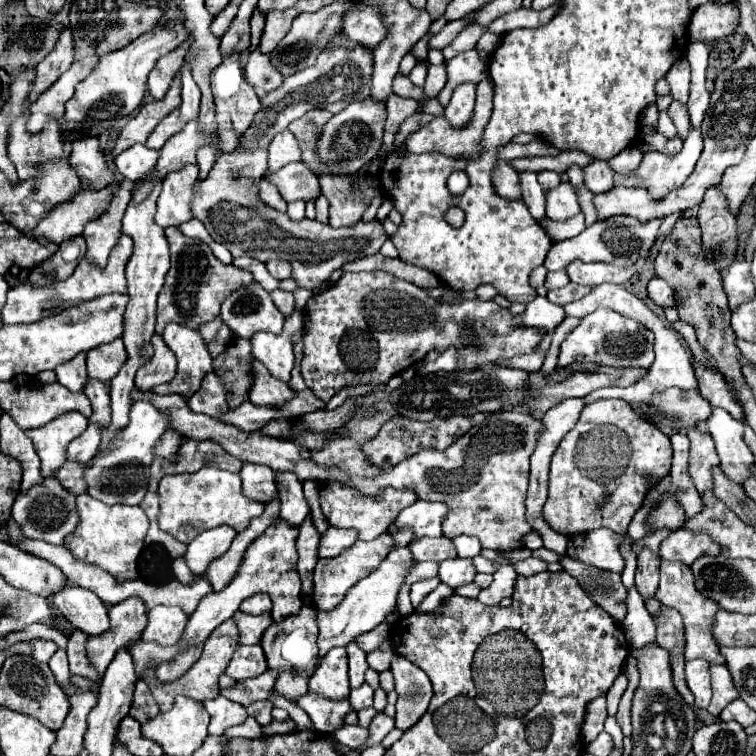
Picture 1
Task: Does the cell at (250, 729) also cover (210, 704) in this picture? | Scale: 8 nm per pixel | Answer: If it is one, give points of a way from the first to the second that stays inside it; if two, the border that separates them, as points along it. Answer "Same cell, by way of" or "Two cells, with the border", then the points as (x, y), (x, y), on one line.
Two cells, with the border (224, 736), (225, 731), (228, 730), (229, 727), (240, 725), (241, 723), (243, 723), (243, 721), (245, 721), (245, 719), (247, 719), (248, 716)

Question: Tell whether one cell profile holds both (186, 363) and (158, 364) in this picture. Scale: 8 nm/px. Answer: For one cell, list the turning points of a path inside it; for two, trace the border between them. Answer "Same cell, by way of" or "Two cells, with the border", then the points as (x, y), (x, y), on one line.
Two cells, with the border (152, 391), (156, 386), (167, 386), (176, 375), (177, 358), (175, 354), (172, 354), (171, 349), (165, 345), (162, 335)

